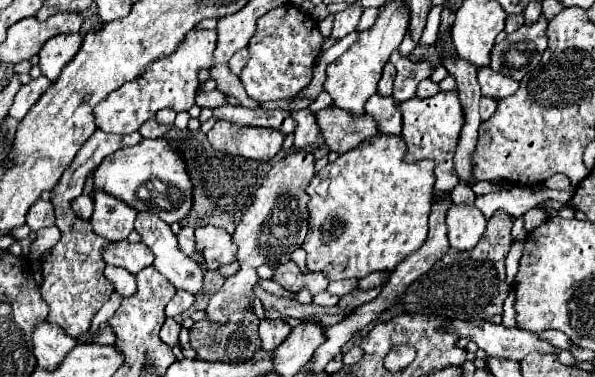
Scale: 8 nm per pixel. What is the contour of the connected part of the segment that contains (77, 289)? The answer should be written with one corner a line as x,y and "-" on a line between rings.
95,132
77,152
77,160
67,168
65,176
61,176
61,184
53,188
51,192
51,204
55,208
55,226
61,230
61,240
41,256
43,266
43,282
41,282
41,296
49,304
49,316
47,322
59,324
69,336
77,338
79,334
87,332
91,326
93,316
97,310
107,302
107,298
113,294
113,284
103,276
105,262
103,262
103,246
107,244
105,238
97,236
89,222
75,216
71,202
81,196
87,174
101,164
101,160
115,150
135,146
143,136
139,132
133,134
107,134
107,132

